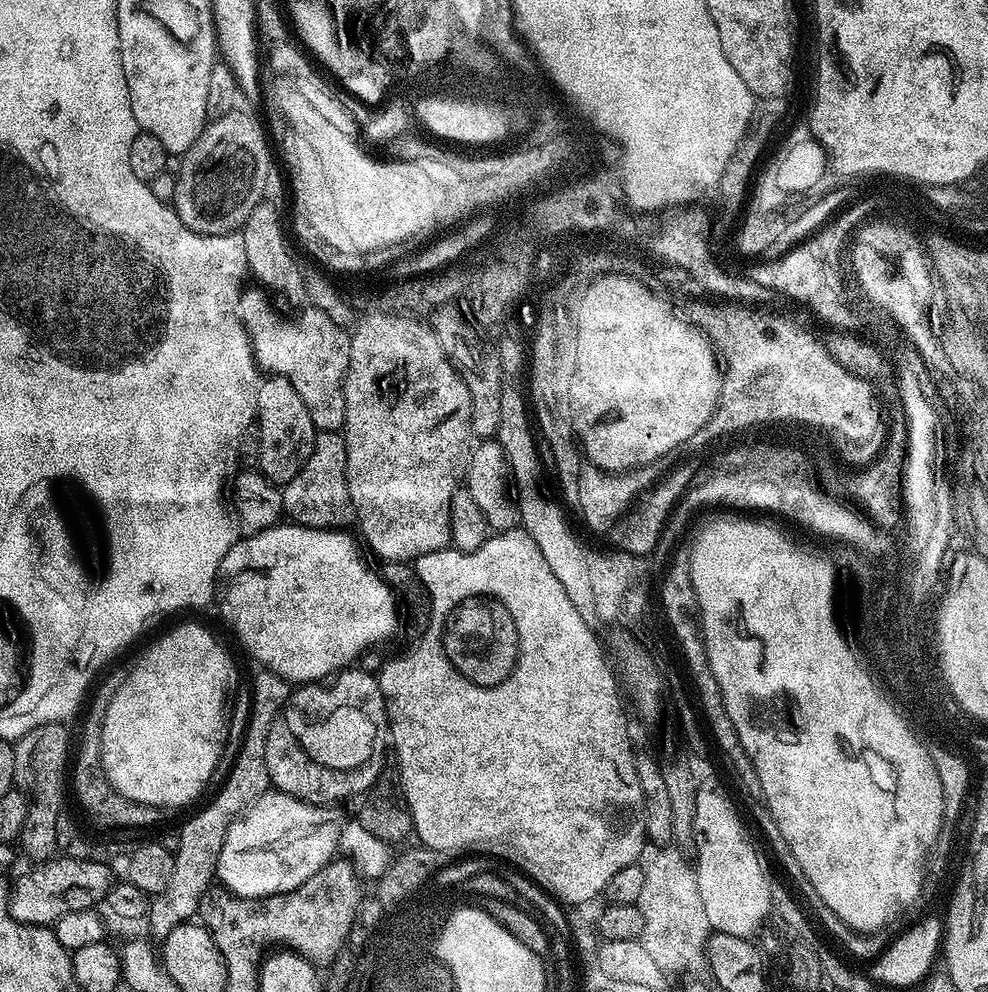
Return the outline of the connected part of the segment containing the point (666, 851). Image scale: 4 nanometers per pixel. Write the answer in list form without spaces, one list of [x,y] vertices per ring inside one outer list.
[[[645,843],[638,861],[644,883],[635,905],[643,916],[645,932],[641,936],[641,944],[658,968],[667,975],[674,976],[688,968],[703,969],[706,964],[708,938],[712,931],[705,913],[704,905],[698,890],[696,873],[682,858],[683,853],[672,846],[661,846]]]

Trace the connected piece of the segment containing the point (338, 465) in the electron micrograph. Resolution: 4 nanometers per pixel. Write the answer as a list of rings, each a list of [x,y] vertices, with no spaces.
[[[317,431],[314,438],[314,450],[310,458],[294,474],[290,483],[283,485],[284,510],[287,519],[294,524],[307,528],[334,528],[344,530],[354,520],[354,509],[348,479],[346,478],[346,442],[339,431]]]

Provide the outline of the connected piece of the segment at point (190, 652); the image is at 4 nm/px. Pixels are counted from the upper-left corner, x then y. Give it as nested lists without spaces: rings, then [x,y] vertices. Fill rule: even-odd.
[[[180,624],[177,628],[169,630],[165,636],[160,636],[144,653],[140,656],[140,661],[124,677],[124,681],[118,686],[114,698],[104,711],[104,721],[102,734],[100,735],[100,757],[106,778],[114,786],[118,794],[122,794],[127,800],[133,800],[139,804],[149,804],[161,810],[167,808],[180,808],[183,804],[188,804],[191,800],[196,800],[200,796],[200,791],[204,787],[209,787],[211,774],[220,761],[223,754],[224,744],[228,738],[229,713],[230,713],[230,692],[228,687],[232,684],[232,656],[216,641],[216,636],[208,628],[203,628],[200,624]]]

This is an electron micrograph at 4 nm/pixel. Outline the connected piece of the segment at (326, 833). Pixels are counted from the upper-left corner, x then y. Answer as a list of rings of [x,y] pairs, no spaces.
[[[269,790],[236,817],[226,830],[216,876],[228,891],[242,898],[262,898],[289,892],[310,874],[318,874],[337,855],[346,817],[336,808],[307,804],[299,795]]]

